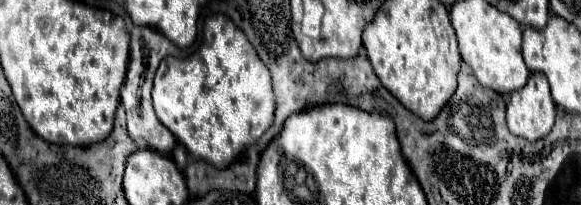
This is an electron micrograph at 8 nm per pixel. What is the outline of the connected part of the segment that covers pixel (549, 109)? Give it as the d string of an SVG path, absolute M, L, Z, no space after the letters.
M531 73L527 85L511 93L507 103L507 127L513 135L527 141L545 137L555 123L557 107L549 93L543 73Z

